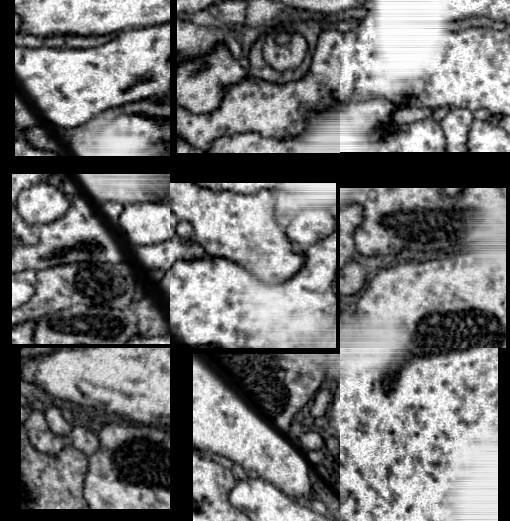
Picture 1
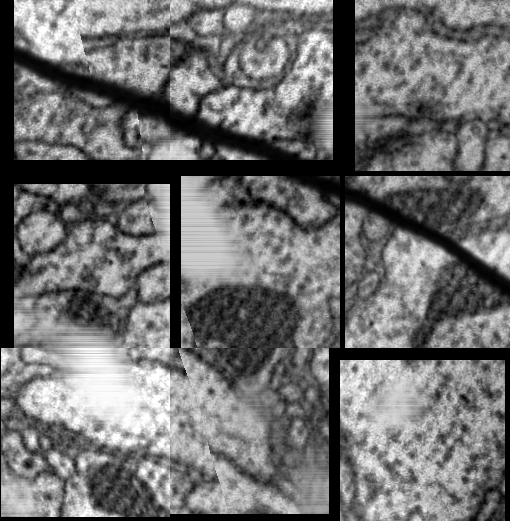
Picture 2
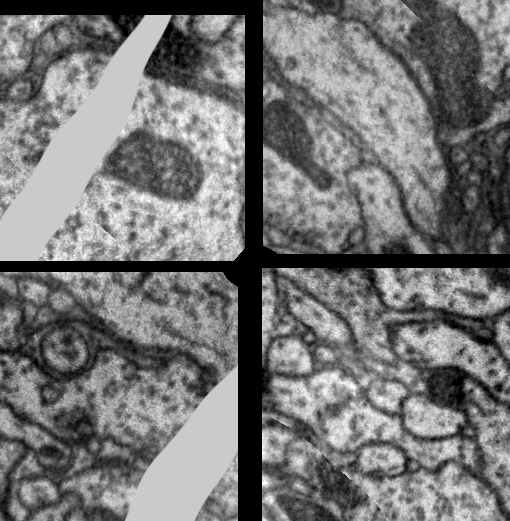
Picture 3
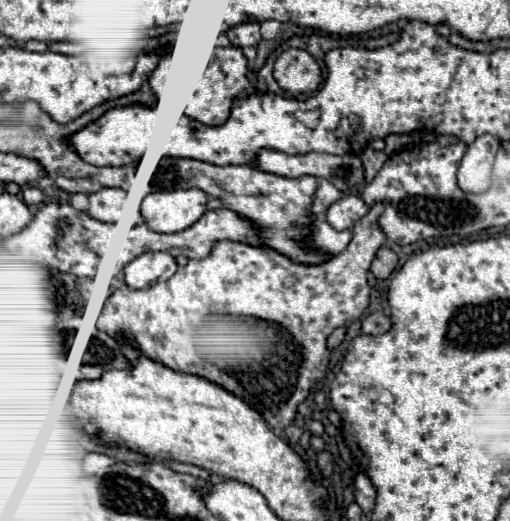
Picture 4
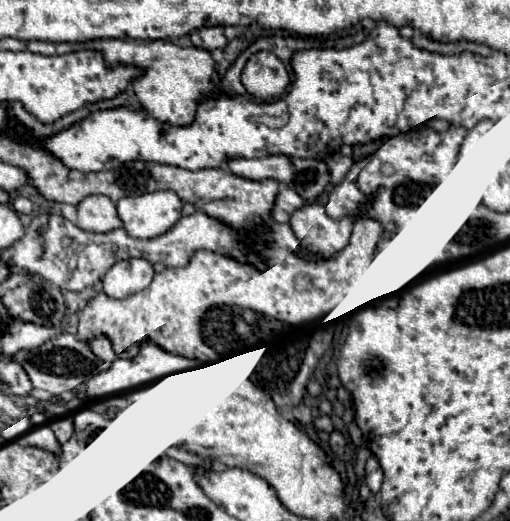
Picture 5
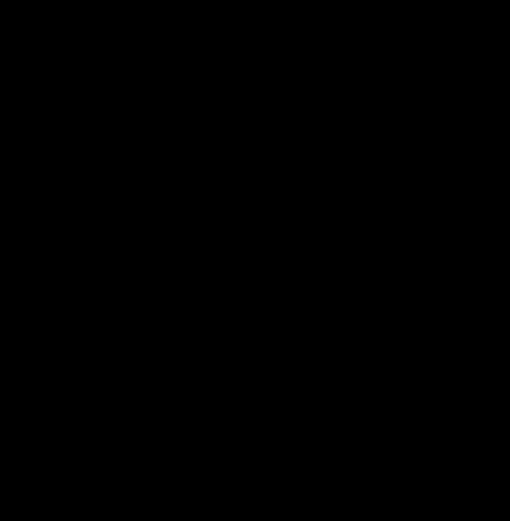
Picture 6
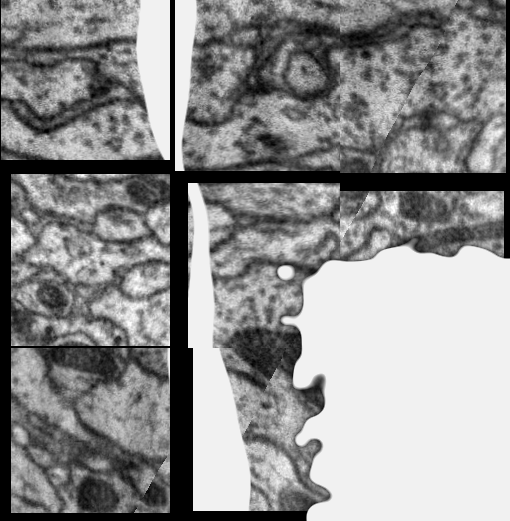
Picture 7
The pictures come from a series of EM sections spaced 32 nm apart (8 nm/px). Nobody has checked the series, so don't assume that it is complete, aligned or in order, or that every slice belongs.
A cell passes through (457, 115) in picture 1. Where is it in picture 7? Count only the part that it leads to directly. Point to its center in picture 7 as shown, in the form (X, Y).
(480, 160)

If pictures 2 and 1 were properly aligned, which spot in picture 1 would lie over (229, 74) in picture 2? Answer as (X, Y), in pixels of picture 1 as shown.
(251, 64)

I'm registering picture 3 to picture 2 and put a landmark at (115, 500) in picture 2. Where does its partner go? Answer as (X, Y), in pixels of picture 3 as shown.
(274, 136)

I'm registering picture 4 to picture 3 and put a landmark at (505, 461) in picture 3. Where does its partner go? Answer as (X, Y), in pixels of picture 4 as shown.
(272, 218)

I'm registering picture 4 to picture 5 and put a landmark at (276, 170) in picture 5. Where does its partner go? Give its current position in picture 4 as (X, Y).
(314, 165)

